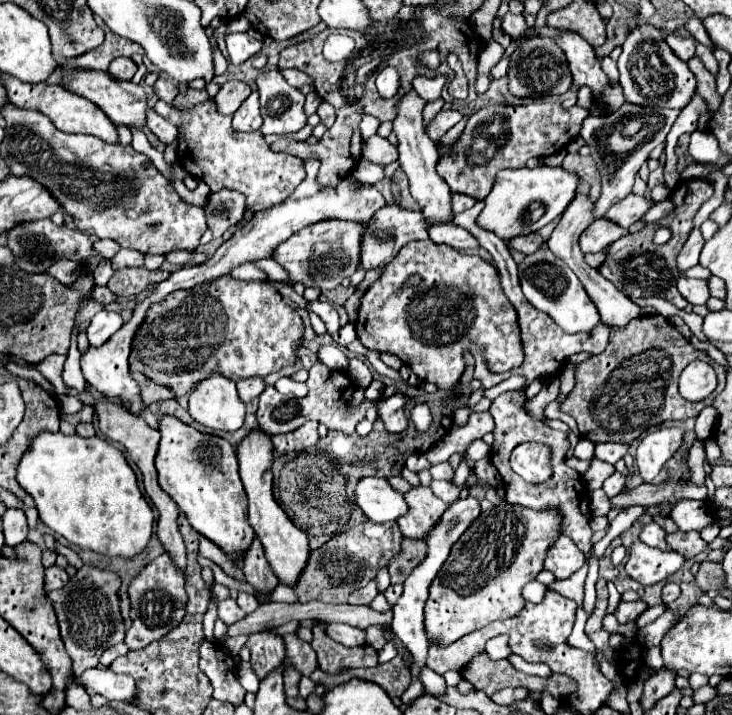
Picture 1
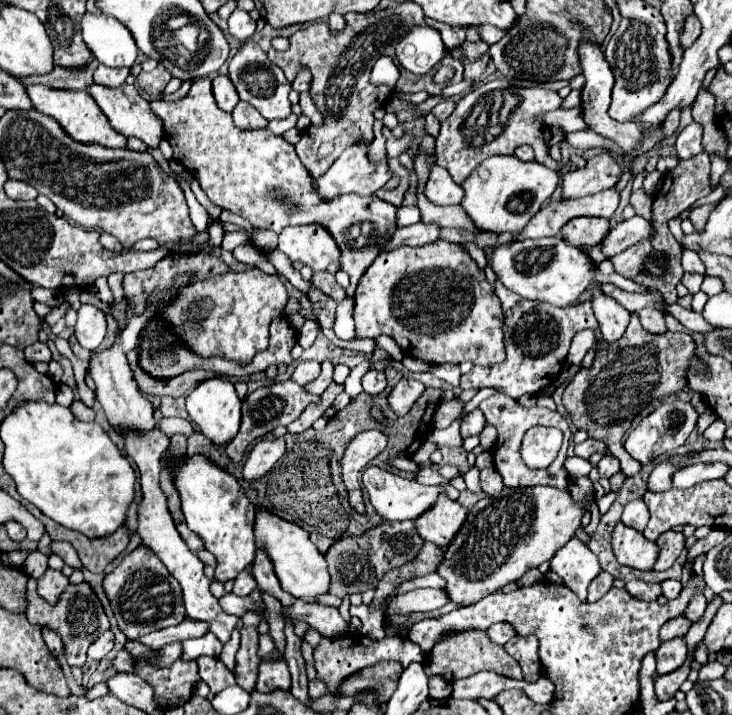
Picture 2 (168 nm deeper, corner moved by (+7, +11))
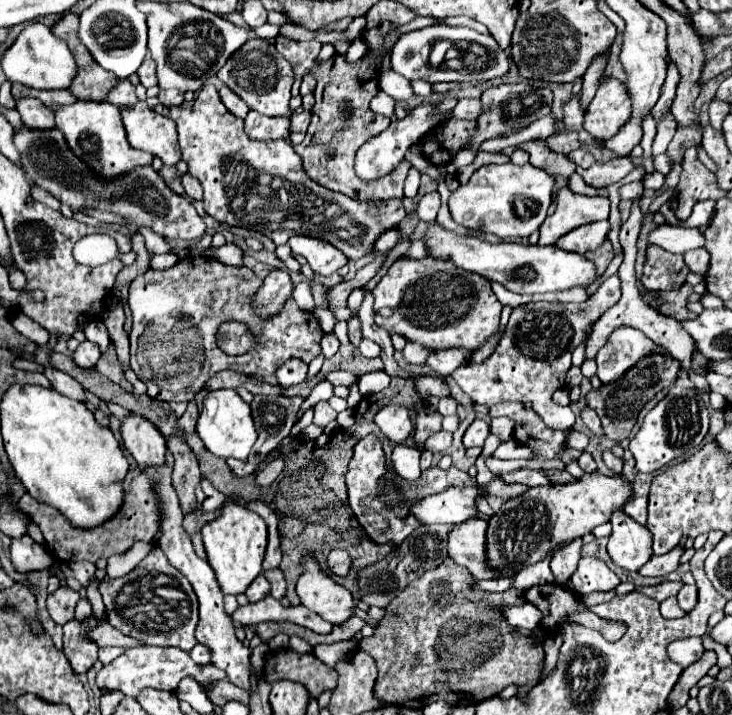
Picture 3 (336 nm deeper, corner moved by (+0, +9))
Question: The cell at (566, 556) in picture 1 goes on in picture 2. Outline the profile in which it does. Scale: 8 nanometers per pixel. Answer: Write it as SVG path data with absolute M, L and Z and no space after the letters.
M572 538L566 546L556 552L556 556L550 560L550 570L556 572L564 586L578 594L578 598L586 600L586 590L594 576L602 572L602 566L598 562L598 556L594 556L584 542L578 538Z

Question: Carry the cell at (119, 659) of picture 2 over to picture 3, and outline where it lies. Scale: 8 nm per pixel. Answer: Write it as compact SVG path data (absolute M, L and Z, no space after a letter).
M145 646L145 648L135 648L135 650L125 650L119 658L115 658L111 664L103 666L101 672L97 674L97 686L109 688L109 690L121 690L125 696L137 696L141 688L157 688L157 690L177 690L181 678L191 676L197 682L211 684L215 680L223 680L225 674L223 670L207 664L199 666L195 664L187 652L181 648L161 648L161 646Z

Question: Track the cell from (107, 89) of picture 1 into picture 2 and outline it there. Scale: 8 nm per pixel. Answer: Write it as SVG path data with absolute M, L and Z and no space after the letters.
M92 84L88 88L90 96L96 100L96 104L102 108L102 112L106 114L108 122L112 124L112 128L120 134L124 134L126 138L134 136L140 138L142 142L148 144L148 148L158 148L160 140L164 138L164 122L160 120L160 116L156 116L148 104L148 100L144 100L138 92L136 86L130 84L122 84L118 88L106 88L106 86L96 86Z

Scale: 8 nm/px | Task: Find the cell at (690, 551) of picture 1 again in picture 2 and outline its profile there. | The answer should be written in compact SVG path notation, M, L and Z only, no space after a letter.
M664 532L658 540L656 540L656 546L660 548L658 552L658 560L654 564L654 570L668 570L676 558L680 556L680 552L684 550L684 534L682 532Z

